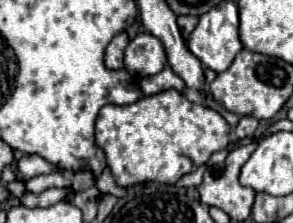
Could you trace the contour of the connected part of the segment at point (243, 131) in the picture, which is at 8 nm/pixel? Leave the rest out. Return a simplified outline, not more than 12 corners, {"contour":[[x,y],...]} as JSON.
{"contour":[[246,115],[234,129],[236,139],[252,137],[258,119]]}

